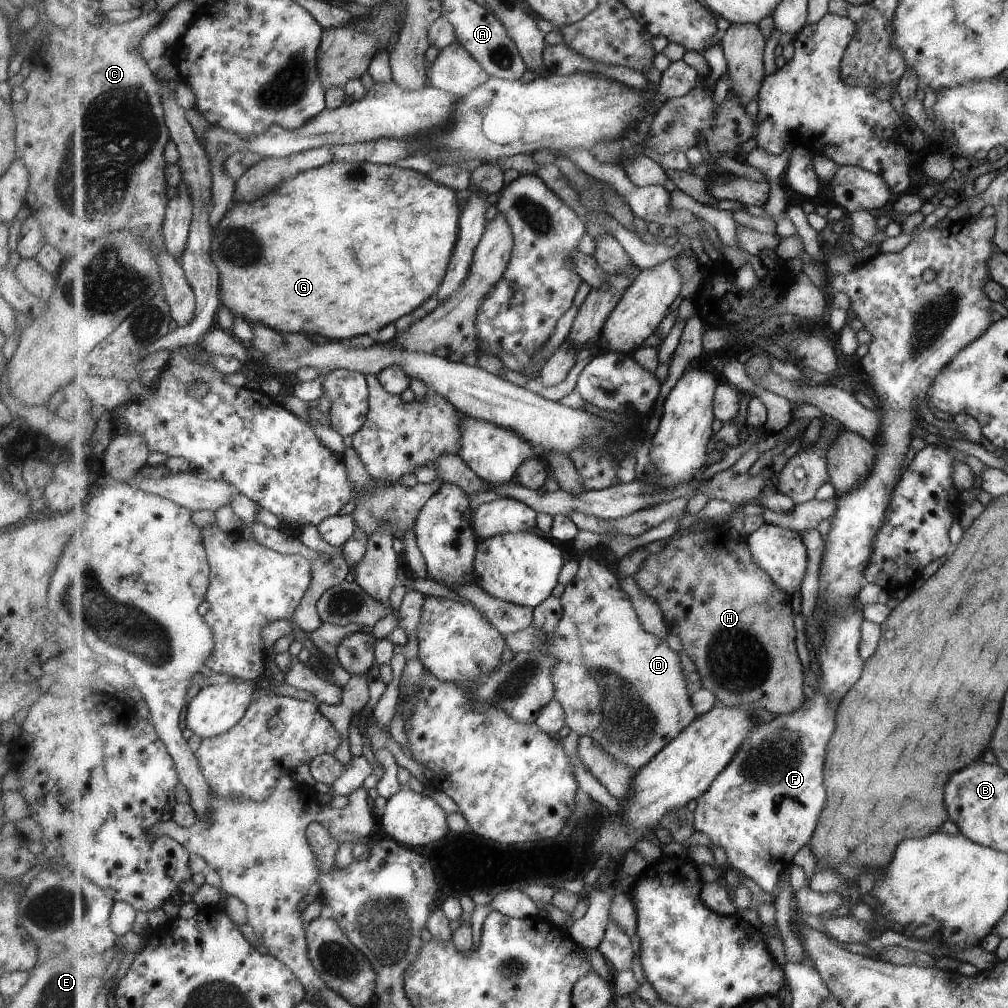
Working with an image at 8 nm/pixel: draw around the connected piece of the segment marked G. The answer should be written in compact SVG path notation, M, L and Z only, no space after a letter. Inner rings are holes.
M331 162L308 171L300 172L299 175L293 178L287 179L273 194L262 196L260 199L255 199L252 203L237 203L229 205L223 218L218 222L218 225L214 228L213 238L210 248L210 253L213 262L218 266L221 278L220 294L222 297L222 306L225 305L229 310L232 310L235 316L242 318L249 318L251 325L253 322L257 324L265 324L273 330L279 330L279 332L307 332L311 336L324 336L330 340L345 340L359 336L359 334L374 335L378 330L381 330L387 324L391 322L397 322L402 316L411 314L416 308L419 308L425 301L428 301L435 295L440 284L444 282L445 275L448 271L450 260L452 259L453 249L456 247L457 239L460 236L460 218L462 215L461 202L459 202L458 191L451 190L447 186L437 184L435 180L431 180L428 175L417 172L411 169L402 169L397 165L380 165L377 163L368 162ZM357 240L359 240L359 272L357 272Z

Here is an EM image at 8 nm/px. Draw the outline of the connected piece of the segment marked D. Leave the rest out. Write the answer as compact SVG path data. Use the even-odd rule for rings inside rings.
M593 551L579 561L578 573L561 595L564 613L553 638L535 625L505 637L514 654L547 650L553 660L551 680L555 684L554 699L559 700L567 711L566 726L581 736L593 737L605 752L639 771L699 716L692 703L693 692L686 680L680 653L673 650L665 639L644 627L632 597L620 585L618 576Z

